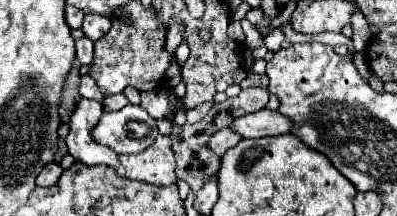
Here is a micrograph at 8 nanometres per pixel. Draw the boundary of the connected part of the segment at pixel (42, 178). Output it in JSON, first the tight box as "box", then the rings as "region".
{"box":[36,162,62,186],"region":[[[50,162],[42,168],[42,172],[36,178],[36,186],[54,186],[62,174],[62,166],[58,162]]]}

